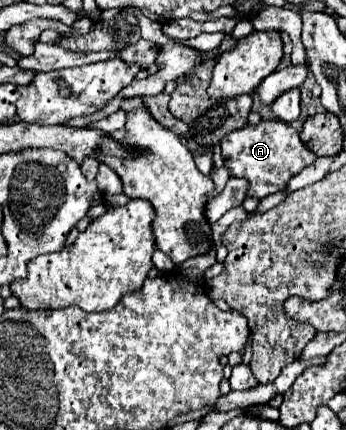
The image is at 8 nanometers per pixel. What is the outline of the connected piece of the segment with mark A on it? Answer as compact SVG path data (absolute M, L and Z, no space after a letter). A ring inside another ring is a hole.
M261 121L259 125L247 125L245 129L229 133L229 137L221 141L221 155L233 177L249 179L247 195L257 199L281 191L281 185L285 185L293 173L299 173L305 165L311 165L317 159L315 153L303 145L299 133L283 121Z

